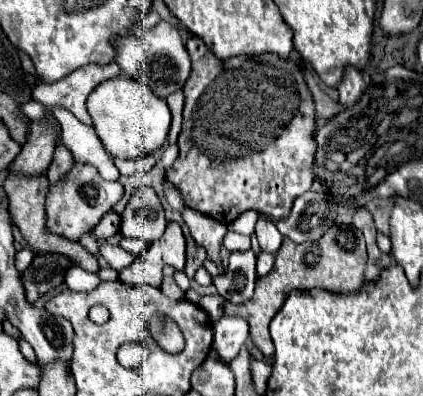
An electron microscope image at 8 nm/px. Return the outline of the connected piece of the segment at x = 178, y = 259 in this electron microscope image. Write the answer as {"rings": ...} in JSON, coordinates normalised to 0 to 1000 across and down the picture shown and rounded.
{"rings":[[[402,561],[388,596],[355,616],[350,636],[317,657],[317,667],[284,682],[279,702],[310,722],[378,722],[383,677],[402,667],[411,682],[435,682],[440,667],[440,606],[430,576]]]}

